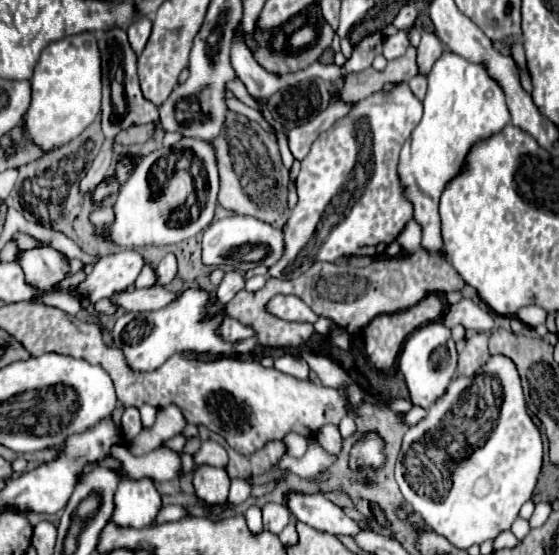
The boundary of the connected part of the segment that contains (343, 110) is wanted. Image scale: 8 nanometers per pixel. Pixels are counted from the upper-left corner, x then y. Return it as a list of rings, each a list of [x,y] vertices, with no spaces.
[[[334,103],[334,107],[328,107],[326,111],[322,111],[322,115],[316,115],[314,119],[310,119],[310,123],[302,125],[302,127],[296,127],[288,133],[288,147],[294,155],[296,161],[302,161],[308,151],[310,151],[310,145],[314,143],[314,139],[332,127],[334,121],[342,119],[348,111],[350,111],[352,105],[346,105],[346,103]]]

